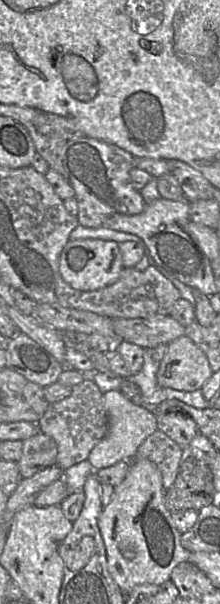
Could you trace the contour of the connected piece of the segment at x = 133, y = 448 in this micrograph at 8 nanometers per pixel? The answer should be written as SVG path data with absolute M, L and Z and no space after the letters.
M111 390L103 394L103 402L109 416L109 431L90 452L87 461L93 470L108 468L121 461L131 460L143 441L157 431L157 417L147 409L128 400L120 391Z

